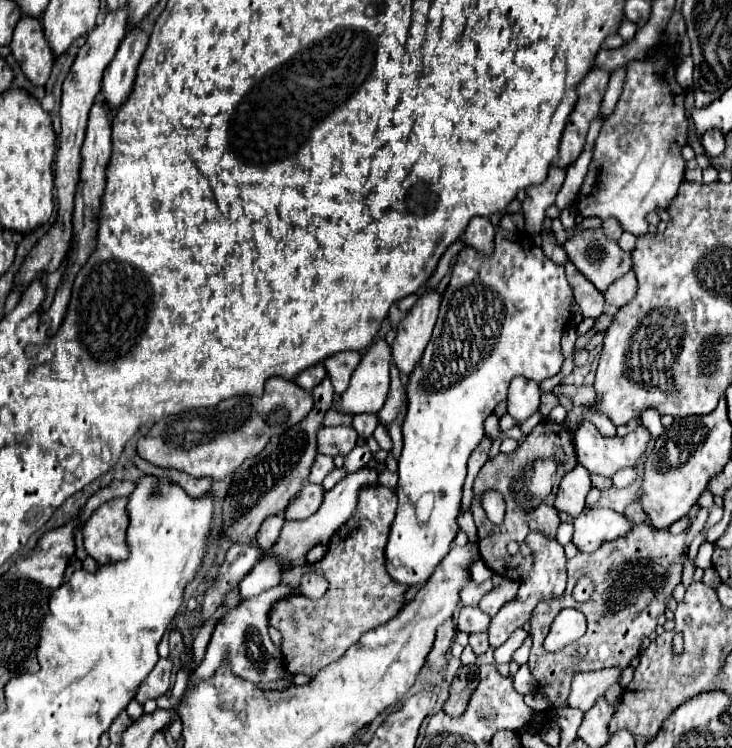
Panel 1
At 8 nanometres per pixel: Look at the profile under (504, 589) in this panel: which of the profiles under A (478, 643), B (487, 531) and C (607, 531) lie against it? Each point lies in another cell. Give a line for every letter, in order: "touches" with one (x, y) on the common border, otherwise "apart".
A: apart
B: touches (511, 579)
C: apart

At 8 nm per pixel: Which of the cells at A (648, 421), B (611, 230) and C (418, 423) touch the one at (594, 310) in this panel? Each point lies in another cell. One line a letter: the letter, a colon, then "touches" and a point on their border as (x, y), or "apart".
A: apart
B: apart
C: touches (568, 282)

